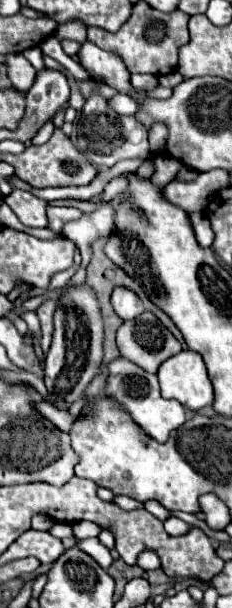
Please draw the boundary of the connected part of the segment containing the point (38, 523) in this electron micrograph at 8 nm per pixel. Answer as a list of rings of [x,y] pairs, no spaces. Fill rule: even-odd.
[[[35,513],[33,519],[31,519],[31,527],[33,527],[33,529],[49,531],[53,525],[55,525],[55,521],[53,521],[49,515],[43,515],[43,513]]]

